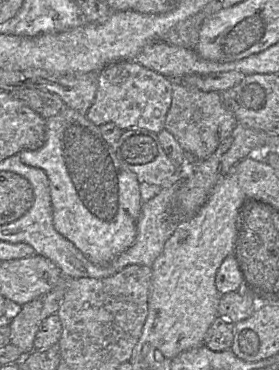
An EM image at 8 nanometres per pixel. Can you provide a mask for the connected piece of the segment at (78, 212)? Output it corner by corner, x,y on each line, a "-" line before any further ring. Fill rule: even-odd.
71,108
46,119
46,140
37,150
19,153
24,164
42,169
50,181
53,208
53,226
64,238
72,242
92,263
107,265
126,251
135,241
137,222
142,201
136,175
125,168
112,147
102,136
100,126
92,123
86,114

